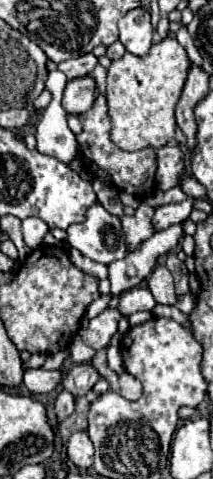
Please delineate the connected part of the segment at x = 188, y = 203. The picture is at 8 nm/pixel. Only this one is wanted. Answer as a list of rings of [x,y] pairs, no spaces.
[[[188,197],[182,203],[172,203],[172,205],[158,207],[156,213],[154,213],[154,217],[152,217],[154,231],[164,231],[170,225],[176,225],[176,223],[186,221],[188,215],[190,215],[190,211],[192,211],[192,207],[194,207],[194,199],[192,197]]]

